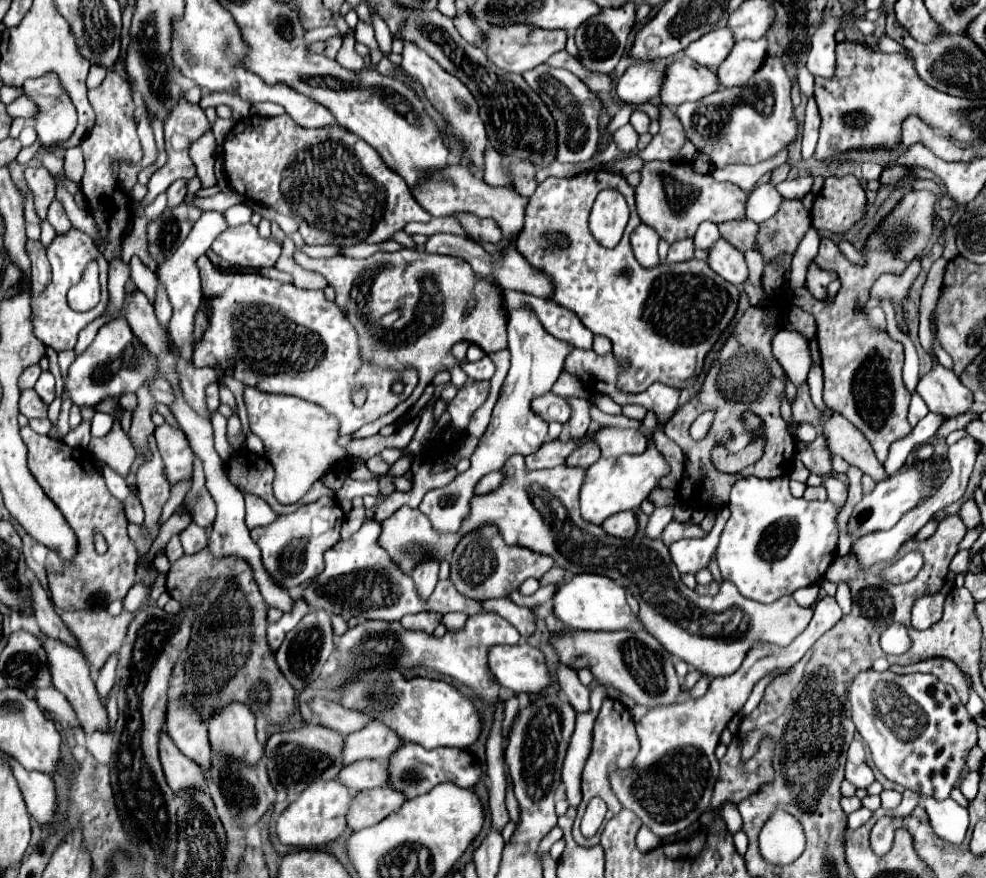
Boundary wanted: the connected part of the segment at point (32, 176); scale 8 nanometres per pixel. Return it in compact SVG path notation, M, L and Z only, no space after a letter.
M27 167L25 169L25 179L29 189L33 191L33 199L35 199L35 211L39 215L41 221L47 219L47 209L51 205L51 201L55 199L55 181L49 175L49 171L45 167Z

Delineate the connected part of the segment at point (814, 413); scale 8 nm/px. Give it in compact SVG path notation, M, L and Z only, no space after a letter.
M807 383L799 385L797 387L797 395L795 395L793 403L791 403L791 421L793 423L807 421L813 427L817 427L819 425L819 417L821 417L821 413L815 409L815 405L809 399L809 387L807 387Z

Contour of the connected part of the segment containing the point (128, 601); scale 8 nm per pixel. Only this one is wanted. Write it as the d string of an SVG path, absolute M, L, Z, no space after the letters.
M135 583L125 597L125 609L131 613L139 611L139 607L145 603L147 597L149 597L149 587L145 583Z

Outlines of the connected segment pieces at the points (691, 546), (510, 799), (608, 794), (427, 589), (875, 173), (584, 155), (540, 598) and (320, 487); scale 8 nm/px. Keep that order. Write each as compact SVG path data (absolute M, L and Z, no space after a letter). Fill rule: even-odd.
M728 506L722 507L716 516L716 522L709 535L701 539L681 539L669 547L671 559L677 565L679 573L691 573L697 575L697 571L707 569L709 561L715 553L715 547L719 543L720 535L730 517Z
M511 785L507 787L507 811L509 811L509 819L515 825L519 825L519 803L517 803L515 795L513 795L513 787Z
M605 699L597 719L595 719L595 727L593 727L593 747L591 747L591 755L583 767L583 775L581 775L581 789L583 789L583 801L577 809L577 819L575 819L575 825L573 825L573 839L581 845L581 847L593 847L593 845L599 845L599 833L591 839L585 839L579 831L579 823L581 823L581 817L583 817L583 811L587 807L587 803L593 799L593 797L601 797L605 803L607 803L607 819L605 823L615 817L623 807L617 799L617 795L613 793L611 789L611 783L609 783L609 775L613 771L619 771L619 769L629 769L631 763L635 761L637 757L637 751L639 751L639 739L635 735L635 723L631 719L631 713L629 709L619 703L617 699Z
M421 563L421 567L417 567L417 571L413 571L413 581L415 581L415 589L419 593L421 599L429 599L435 585L437 585L437 573L439 573L439 563Z
M864 162L862 164L862 175L866 180L874 180L880 177L882 167L878 164L871 162Z
M539 65L533 71L525 71L523 79L527 85L545 101L549 113L555 119L557 129L557 161L561 163L583 163L589 161L597 151L599 127L601 127L601 99L571 71ZM563 93L563 95L561 95Z
M545 585L545 587L539 587L539 591L533 593L533 595L529 595L529 597L523 597L523 595L519 595L519 591L515 591L511 595L511 599L513 599L513 603L523 605L523 607L532 608L538 606L537 617L544 619L552 609L553 595L557 593L557 589L559 589L559 585Z
M315 481L313 483L313 487L305 493L305 497L301 499L301 503L313 503L313 501L317 501L319 497L323 497L323 495L329 495L329 497L333 497L335 493L331 491L331 489L327 489L321 481Z

